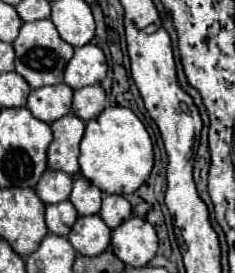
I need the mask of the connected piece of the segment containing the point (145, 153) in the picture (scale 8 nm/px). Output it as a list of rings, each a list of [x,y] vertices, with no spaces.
[[[107,107],[85,127],[79,165],[83,177],[99,187],[103,193],[129,197],[147,181],[153,169],[153,145],[145,125],[127,107]]]

